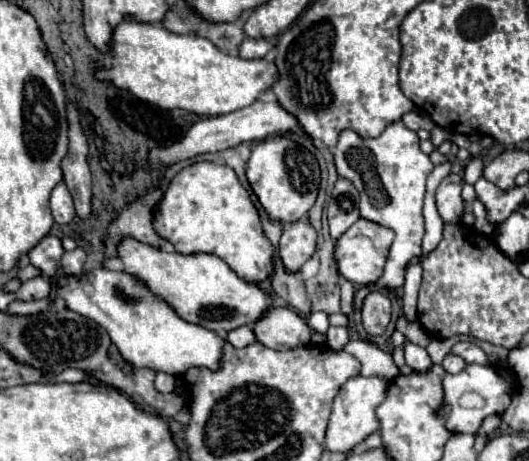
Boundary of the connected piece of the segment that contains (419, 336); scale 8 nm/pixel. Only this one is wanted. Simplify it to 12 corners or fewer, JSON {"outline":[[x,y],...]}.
{"outline":[[398,318],[396,330],[412,344],[428,346],[430,336],[418,322]]}

